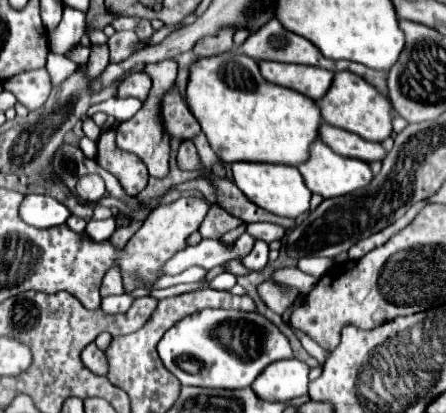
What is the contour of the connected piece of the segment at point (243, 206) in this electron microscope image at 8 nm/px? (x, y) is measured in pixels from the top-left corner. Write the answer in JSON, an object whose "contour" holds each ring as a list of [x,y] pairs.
{"contour":[[[214,178],[214,184],[218,188],[218,204],[228,214],[234,214],[242,222],[246,222],[246,224],[250,224],[250,222],[272,222],[272,224],[282,226],[284,230],[292,230],[296,226],[296,220],[280,218],[280,216],[274,216],[274,214],[254,206],[242,194],[242,190],[238,190],[238,186],[232,180],[228,180],[228,178]]]}

